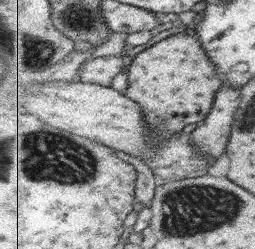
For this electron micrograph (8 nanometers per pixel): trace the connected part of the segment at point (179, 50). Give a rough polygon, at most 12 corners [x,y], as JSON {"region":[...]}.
{"region":[[200,40],[142,52],[124,93],[162,138],[204,122],[224,86]]}

